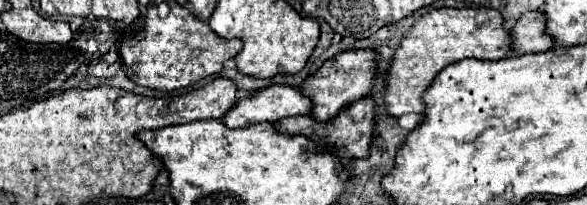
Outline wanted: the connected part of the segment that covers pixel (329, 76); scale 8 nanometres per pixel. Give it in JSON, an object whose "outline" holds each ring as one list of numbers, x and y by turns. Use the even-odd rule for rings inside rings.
{"outline":[[360,49,360,51,344,51,332,59,328,59,314,75,310,75,302,85,300,91,306,93,312,103,312,117,318,121,328,121,332,119,340,109,352,105,354,101,362,99,364,95,370,95,374,77,378,69,378,59,374,49]]}

